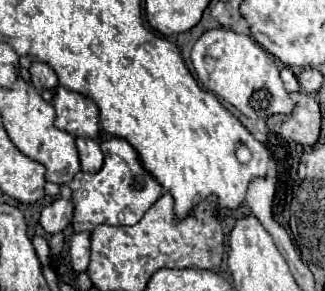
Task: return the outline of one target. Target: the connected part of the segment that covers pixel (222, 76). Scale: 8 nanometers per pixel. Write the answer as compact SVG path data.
M226 27L206 31L196 45L192 47L190 55L194 69L204 83L204 87L238 111L242 111L250 119L268 119L276 113L292 113L294 101L290 99L288 91L282 85L280 71L272 59L254 39L248 35L234 33Z

